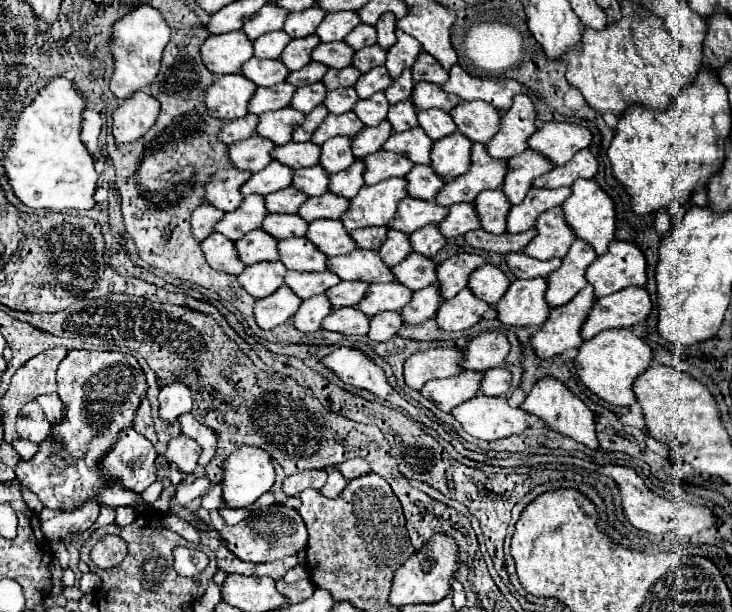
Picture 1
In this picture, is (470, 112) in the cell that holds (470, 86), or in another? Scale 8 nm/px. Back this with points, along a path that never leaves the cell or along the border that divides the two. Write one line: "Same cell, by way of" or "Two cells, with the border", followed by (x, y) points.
Two cells, with the border (461, 102), (472, 102), (475, 100), (487, 101), (489, 104), (494, 105), (494, 107), (496, 107), (496, 109), (499, 109), (502, 113)

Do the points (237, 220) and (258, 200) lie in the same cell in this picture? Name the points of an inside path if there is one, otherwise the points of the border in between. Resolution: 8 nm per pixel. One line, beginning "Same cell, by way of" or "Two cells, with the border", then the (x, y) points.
Same cell, by way of (254, 217)

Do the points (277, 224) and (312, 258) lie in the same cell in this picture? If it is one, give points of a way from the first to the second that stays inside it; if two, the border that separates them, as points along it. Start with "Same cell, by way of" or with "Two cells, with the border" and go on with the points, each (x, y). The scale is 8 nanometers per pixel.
Two cells, with the border (277, 240), (289, 239), (290, 237), (295, 236), (305, 236)

